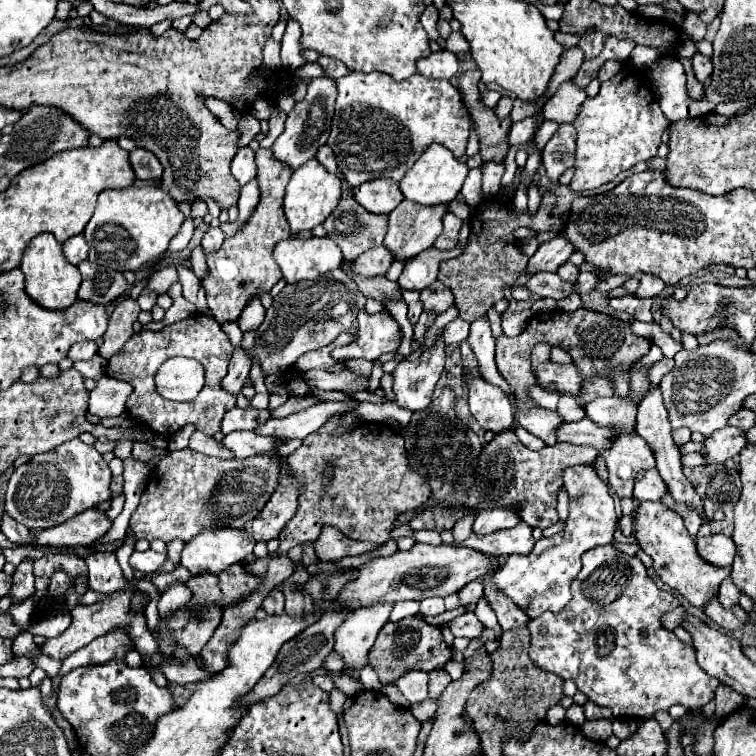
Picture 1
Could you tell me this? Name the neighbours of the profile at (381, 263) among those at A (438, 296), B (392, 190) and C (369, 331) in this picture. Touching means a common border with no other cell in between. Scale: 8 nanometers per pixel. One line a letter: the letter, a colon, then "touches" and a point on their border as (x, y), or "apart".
A: apart
B: apart
C: apart

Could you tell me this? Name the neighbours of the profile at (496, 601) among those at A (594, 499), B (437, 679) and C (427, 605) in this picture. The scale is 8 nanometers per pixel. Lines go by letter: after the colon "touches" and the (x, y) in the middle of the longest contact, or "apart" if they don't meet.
A: touches (509, 598)
B: apart
C: apart

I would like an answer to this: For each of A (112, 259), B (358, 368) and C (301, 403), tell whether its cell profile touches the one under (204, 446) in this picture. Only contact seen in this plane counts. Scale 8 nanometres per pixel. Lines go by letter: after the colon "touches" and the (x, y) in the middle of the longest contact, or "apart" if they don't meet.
A: apart
B: apart
C: apart

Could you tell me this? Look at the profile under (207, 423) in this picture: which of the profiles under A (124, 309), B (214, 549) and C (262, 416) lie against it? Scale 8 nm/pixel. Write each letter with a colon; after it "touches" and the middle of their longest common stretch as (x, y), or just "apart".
A: touches (121, 347)
B: apart
C: touches (223, 415)

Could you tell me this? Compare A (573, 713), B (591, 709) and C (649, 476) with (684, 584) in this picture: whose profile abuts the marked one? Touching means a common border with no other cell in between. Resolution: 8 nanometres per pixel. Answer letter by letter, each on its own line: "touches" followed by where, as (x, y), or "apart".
A: apart
B: apart
C: touches (649, 500)

